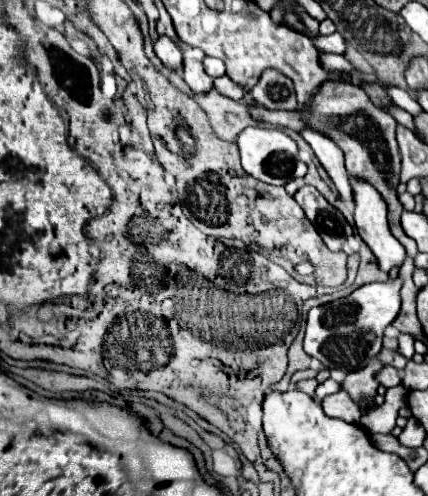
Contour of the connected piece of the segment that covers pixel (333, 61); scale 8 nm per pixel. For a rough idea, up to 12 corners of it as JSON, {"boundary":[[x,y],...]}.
{"boundary":[[320,54],[324,70],[348,74],[358,86],[366,84],[350,62],[340,54]]}

